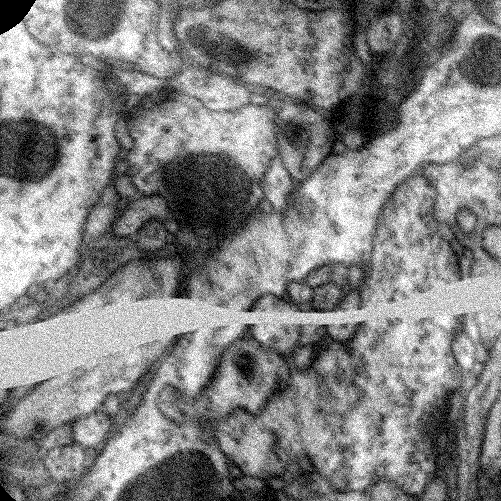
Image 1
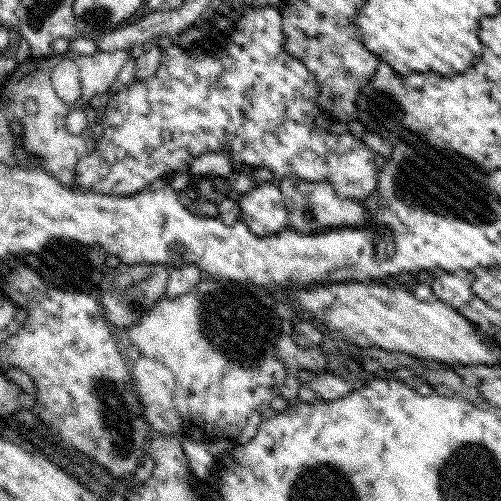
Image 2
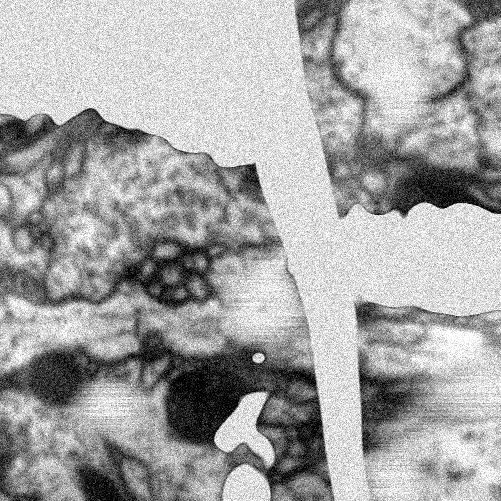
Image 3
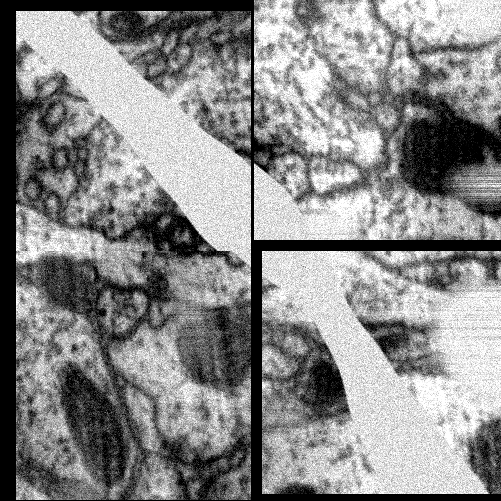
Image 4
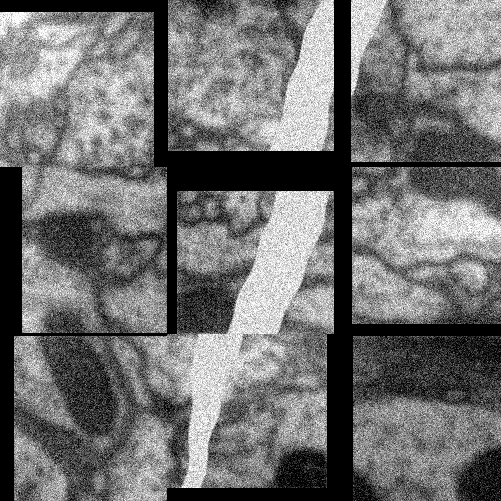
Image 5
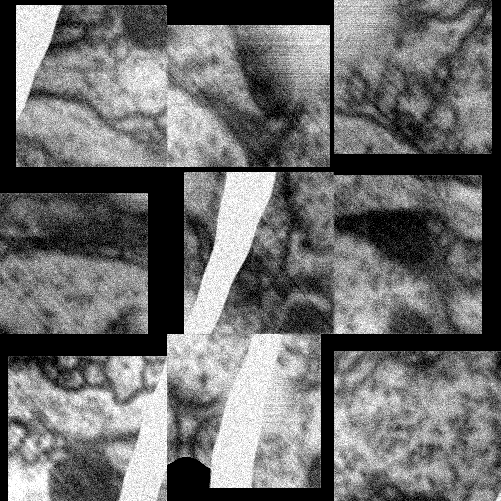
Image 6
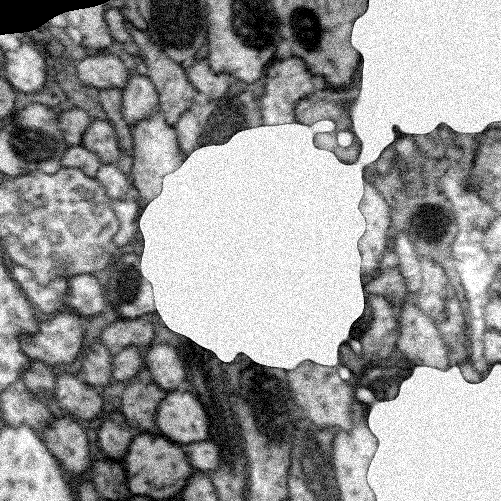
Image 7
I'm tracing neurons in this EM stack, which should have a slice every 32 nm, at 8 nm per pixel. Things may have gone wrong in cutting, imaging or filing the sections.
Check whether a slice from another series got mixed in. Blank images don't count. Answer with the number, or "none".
7

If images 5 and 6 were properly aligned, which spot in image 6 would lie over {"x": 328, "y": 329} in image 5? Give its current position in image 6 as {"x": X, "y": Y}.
{"x": 44, "y": 142}

